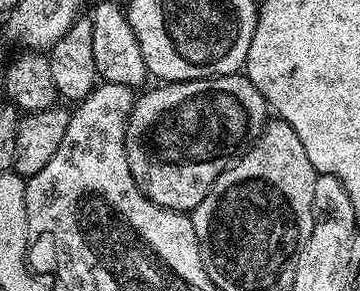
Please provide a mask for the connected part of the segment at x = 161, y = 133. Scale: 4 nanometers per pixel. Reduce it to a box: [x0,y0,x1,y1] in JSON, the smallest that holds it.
[127,72,269,214]

